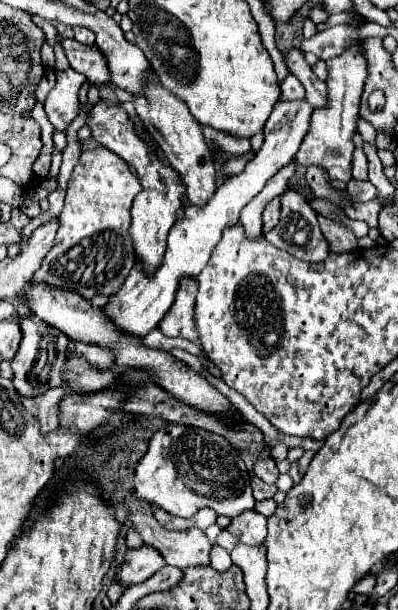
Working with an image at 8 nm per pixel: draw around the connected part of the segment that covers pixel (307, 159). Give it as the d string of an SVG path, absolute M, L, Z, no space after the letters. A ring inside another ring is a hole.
M359 42L351 44L341 56L327 60L327 88L329 88L329 104L321 110L311 114L309 130L295 154L295 160L303 166L315 164L321 166L329 178L349 182L351 180L351 156L353 156L353 134L357 134L357 114L359 114L359 100L363 92L363 80L367 78L367 64L361 54Z

